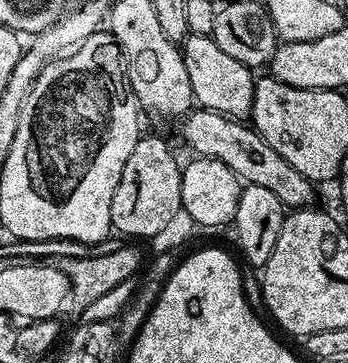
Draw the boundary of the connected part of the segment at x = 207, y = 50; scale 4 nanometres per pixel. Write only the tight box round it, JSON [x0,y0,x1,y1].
[181,33,256,119]

